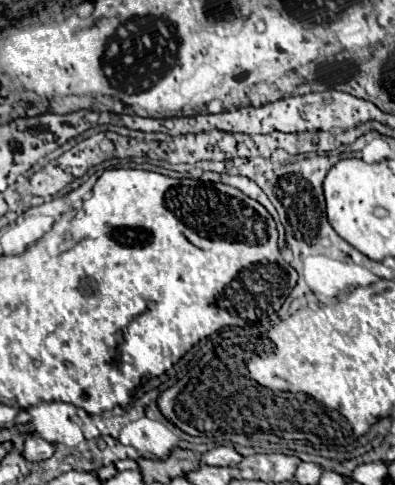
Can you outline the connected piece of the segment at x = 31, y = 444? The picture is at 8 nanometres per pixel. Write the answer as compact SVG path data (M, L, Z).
M30 436L26 438L24 444L24 456L32 462L40 462L40 460L48 460L52 454L56 452L56 446L40 436Z

